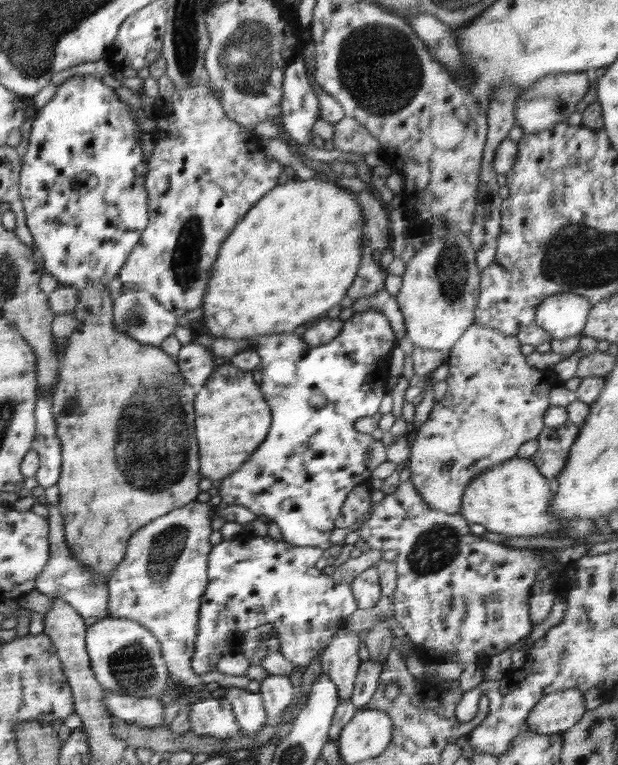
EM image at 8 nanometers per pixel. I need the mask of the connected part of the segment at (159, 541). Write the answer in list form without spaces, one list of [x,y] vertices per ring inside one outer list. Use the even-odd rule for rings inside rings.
[[[196,499],[170,513],[158,517],[148,525],[138,530],[127,545],[125,560],[108,578],[109,616],[114,618],[129,618],[142,623],[160,643],[162,658],[167,664],[170,676],[174,677],[182,687],[204,687],[212,682],[226,684],[226,674],[208,672],[198,674],[194,668],[195,641],[198,634],[199,610],[204,596],[208,577],[208,554],[210,554],[210,502],[202,503]]]

